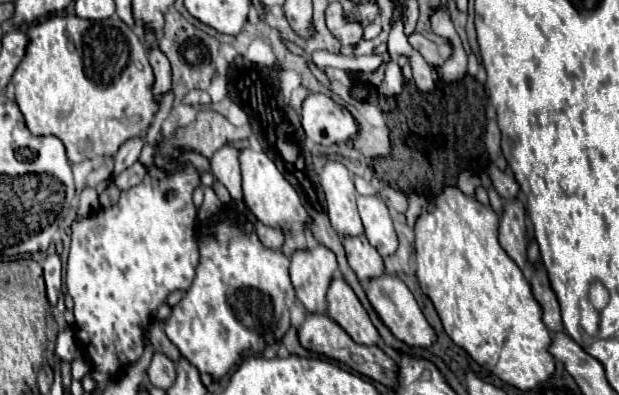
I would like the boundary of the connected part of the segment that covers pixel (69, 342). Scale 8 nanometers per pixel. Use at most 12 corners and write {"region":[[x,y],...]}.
{"region":[[72,330],[58,334],[56,356],[72,362],[80,358],[78,340]]}

